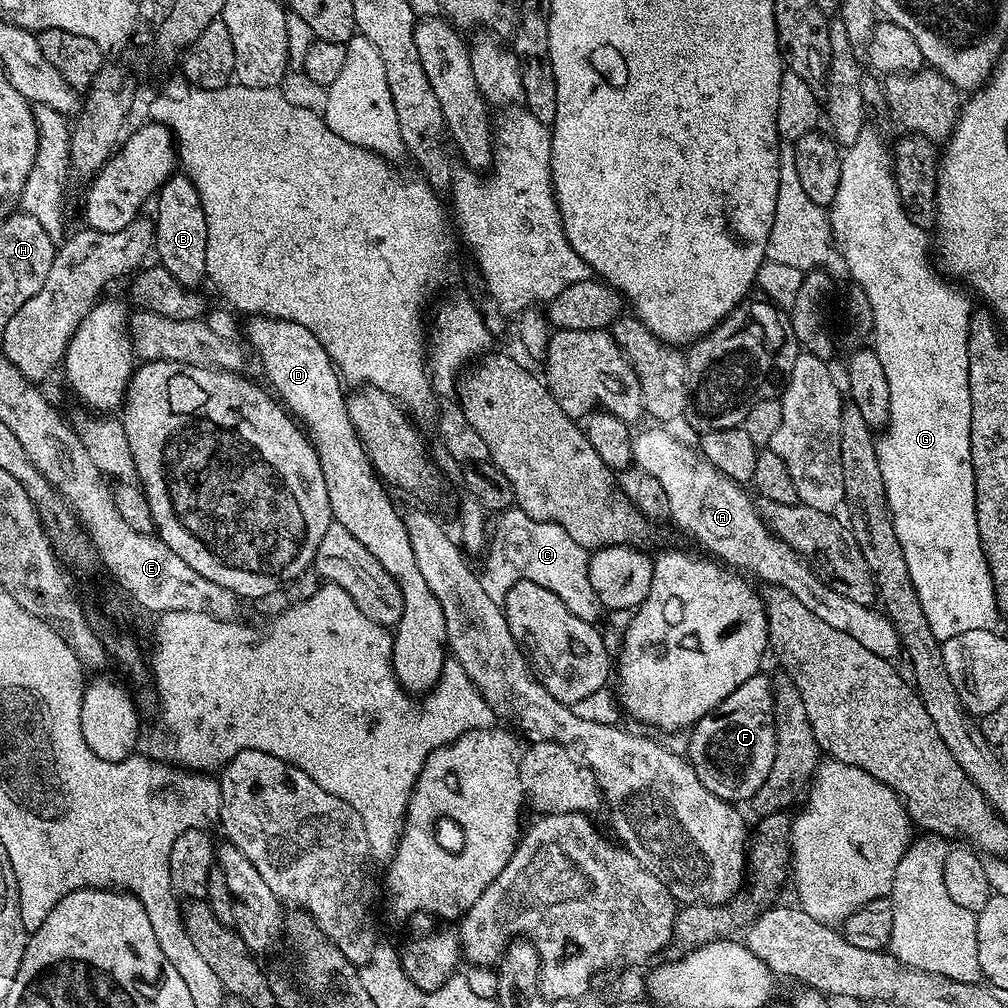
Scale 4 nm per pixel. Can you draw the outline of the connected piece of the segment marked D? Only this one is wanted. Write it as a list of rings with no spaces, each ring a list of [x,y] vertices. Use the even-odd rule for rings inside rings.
[[[249,315],[247,320],[248,325],[244,328],[245,334],[248,335],[247,347],[249,349],[252,347],[260,355],[260,364],[264,367],[269,382],[272,383],[271,391],[279,397],[289,413],[307,429],[315,443],[318,462],[322,466],[322,478],[326,478],[326,498],[330,498],[333,521],[341,523],[354,538],[358,538],[401,588],[404,609],[399,624],[394,628],[392,668],[395,669],[398,682],[404,687],[405,692],[427,694],[439,682],[444,672],[448,643],[446,614],[442,614],[442,606],[438,606],[438,598],[434,598],[430,586],[426,586],[426,578],[422,578],[418,570],[418,561],[414,558],[414,546],[410,546],[410,538],[406,532],[401,509],[396,509],[395,502],[388,497],[389,489],[377,475],[376,469],[372,466],[372,459],[368,457],[368,451],[364,449],[359,434],[350,422],[342,377],[336,365],[332,363],[330,354],[326,354],[322,342],[318,342],[316,335],[306,326],[298,326],[298,322],[279,320],[273,316]]]

